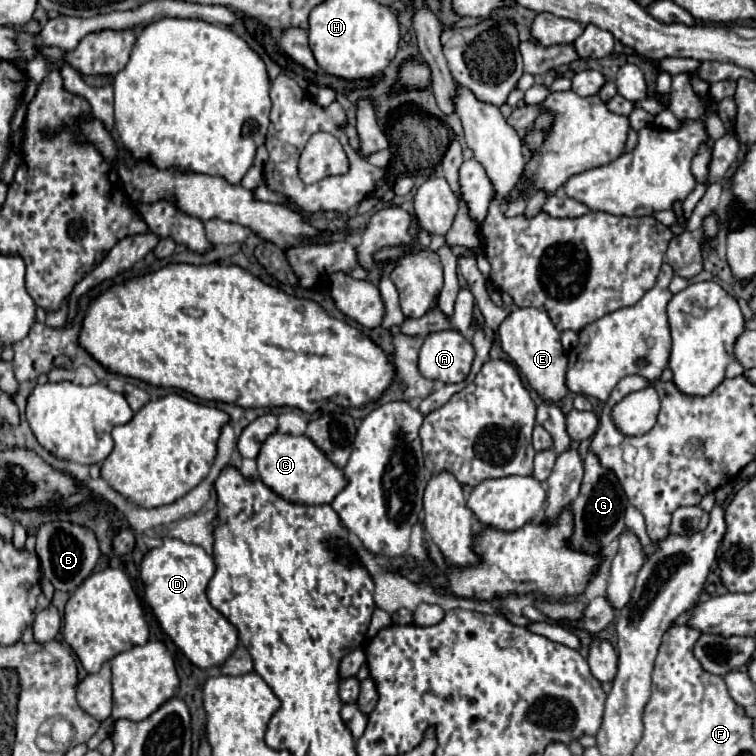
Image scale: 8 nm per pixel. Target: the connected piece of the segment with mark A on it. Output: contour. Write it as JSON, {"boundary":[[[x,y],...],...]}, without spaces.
{"boundary":[[[458,330],[428,334],[420,348],[420,374],[444,384],[462,382],[472,366],[474,348]]]}

